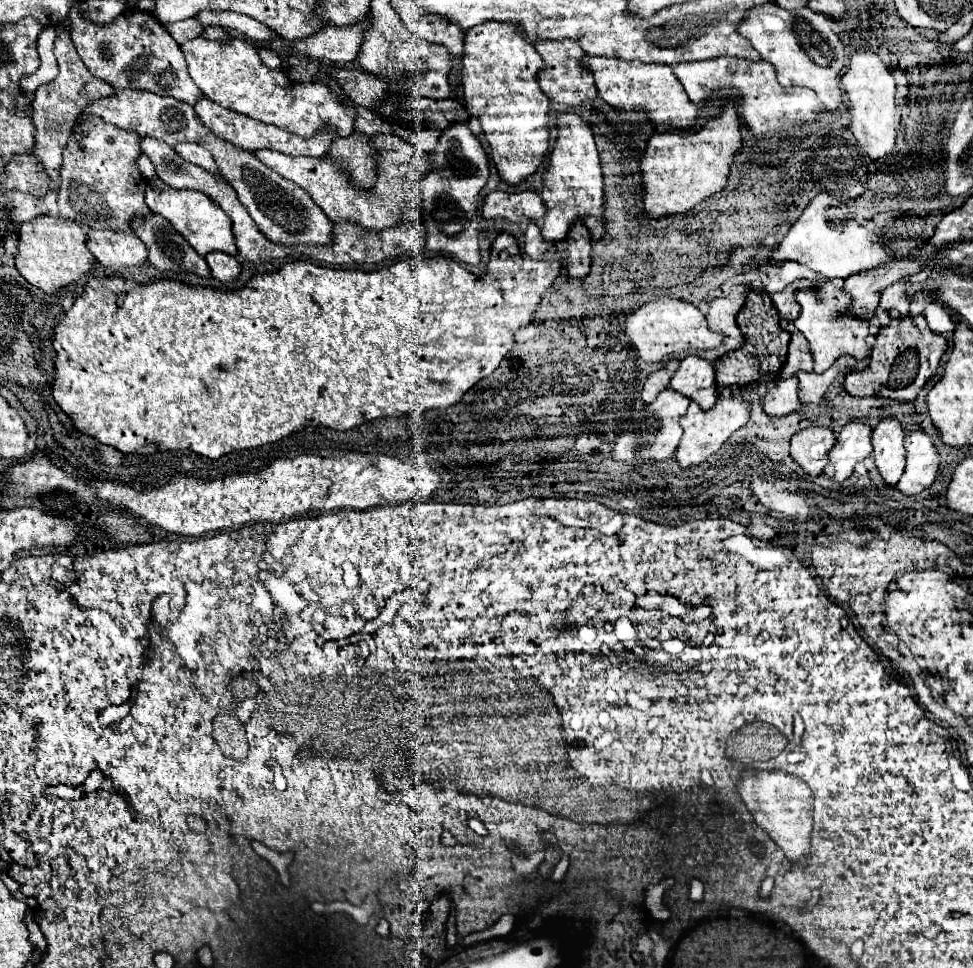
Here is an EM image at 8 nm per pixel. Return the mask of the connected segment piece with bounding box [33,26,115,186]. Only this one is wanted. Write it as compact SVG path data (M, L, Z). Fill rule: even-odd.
M65 26L57 28L57 40L55 40L55 56L57 56L57 64L59 64L59 76L41 86L37 90L37 100L33 102L33 126L35 126L35 146L33 146L33 154L37 154L37 158L43 162L47 174L51 176L53 184L59 186L59 168L61 168L61 152L67 144L69 138L69 128L73 126L73 122L77 120L79 112L93 104L99 98L105 96L113 96L115 90L105 84L103 80L95 78L85 64L81 62L73 42L71 42L71 34Z

